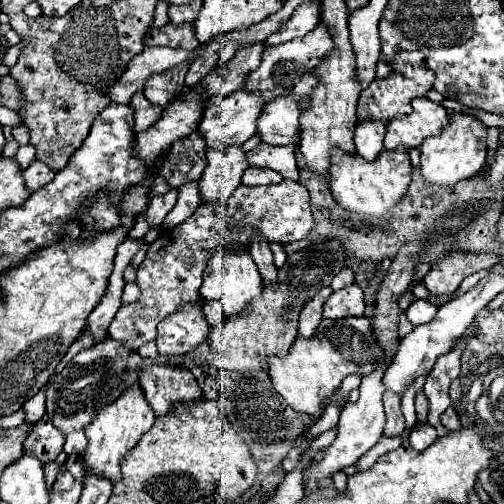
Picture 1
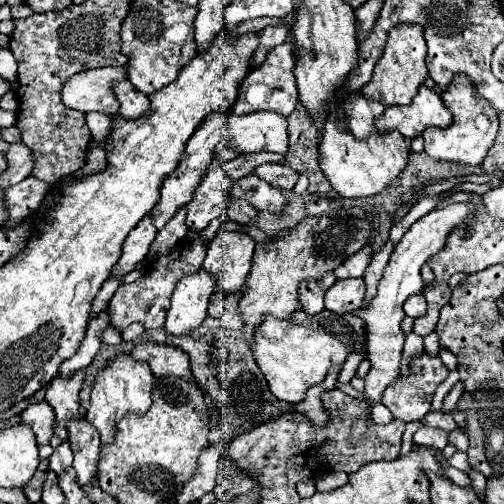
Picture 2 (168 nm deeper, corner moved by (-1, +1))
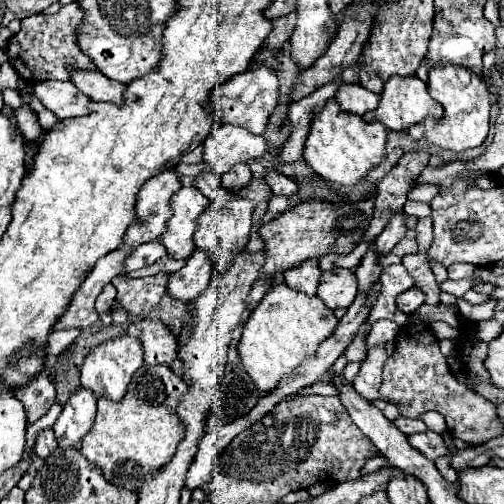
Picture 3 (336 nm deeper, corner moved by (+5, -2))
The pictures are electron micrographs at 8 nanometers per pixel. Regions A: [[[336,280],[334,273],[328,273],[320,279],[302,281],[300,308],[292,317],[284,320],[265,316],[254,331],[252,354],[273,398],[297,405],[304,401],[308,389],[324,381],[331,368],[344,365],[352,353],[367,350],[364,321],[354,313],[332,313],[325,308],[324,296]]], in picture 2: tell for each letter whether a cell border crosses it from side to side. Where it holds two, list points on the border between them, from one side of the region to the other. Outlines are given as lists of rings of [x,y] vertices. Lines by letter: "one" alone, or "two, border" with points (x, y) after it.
A: two, border (300, 308), (311, 315), (325, 308)

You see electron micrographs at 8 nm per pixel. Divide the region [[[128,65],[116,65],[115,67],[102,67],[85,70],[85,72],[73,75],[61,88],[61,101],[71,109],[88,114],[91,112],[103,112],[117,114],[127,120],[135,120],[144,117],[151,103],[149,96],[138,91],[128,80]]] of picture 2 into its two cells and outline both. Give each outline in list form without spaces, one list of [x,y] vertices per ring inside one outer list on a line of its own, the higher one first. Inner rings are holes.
[[[128,65],[85,70],[73,75],[61,88],[61,101],[71,109],[88,114],[103,112],[117,114],[120,108],[113,86],[128,80]]]
[[[129,80],[117,82],[116,86],[113,86],[113,93],[120,102],[117,115],[124,119],[135,120],[144,117],[151,106],[149,96],[138,91]]]

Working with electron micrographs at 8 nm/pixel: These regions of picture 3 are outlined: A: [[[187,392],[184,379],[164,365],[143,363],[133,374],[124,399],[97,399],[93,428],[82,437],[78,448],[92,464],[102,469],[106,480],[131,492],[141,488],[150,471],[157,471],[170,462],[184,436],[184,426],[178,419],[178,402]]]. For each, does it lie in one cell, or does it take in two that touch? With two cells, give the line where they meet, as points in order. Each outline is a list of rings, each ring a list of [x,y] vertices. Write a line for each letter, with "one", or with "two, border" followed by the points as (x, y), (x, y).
A: one

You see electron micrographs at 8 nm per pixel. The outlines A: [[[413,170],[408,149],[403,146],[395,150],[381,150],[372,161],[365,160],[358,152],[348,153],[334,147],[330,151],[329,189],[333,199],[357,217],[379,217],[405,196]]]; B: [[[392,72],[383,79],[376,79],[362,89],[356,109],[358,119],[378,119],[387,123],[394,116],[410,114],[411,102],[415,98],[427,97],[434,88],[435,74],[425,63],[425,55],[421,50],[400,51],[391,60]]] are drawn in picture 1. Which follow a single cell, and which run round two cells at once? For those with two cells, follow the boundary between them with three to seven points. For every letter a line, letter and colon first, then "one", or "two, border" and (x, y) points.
A: one
B: one

